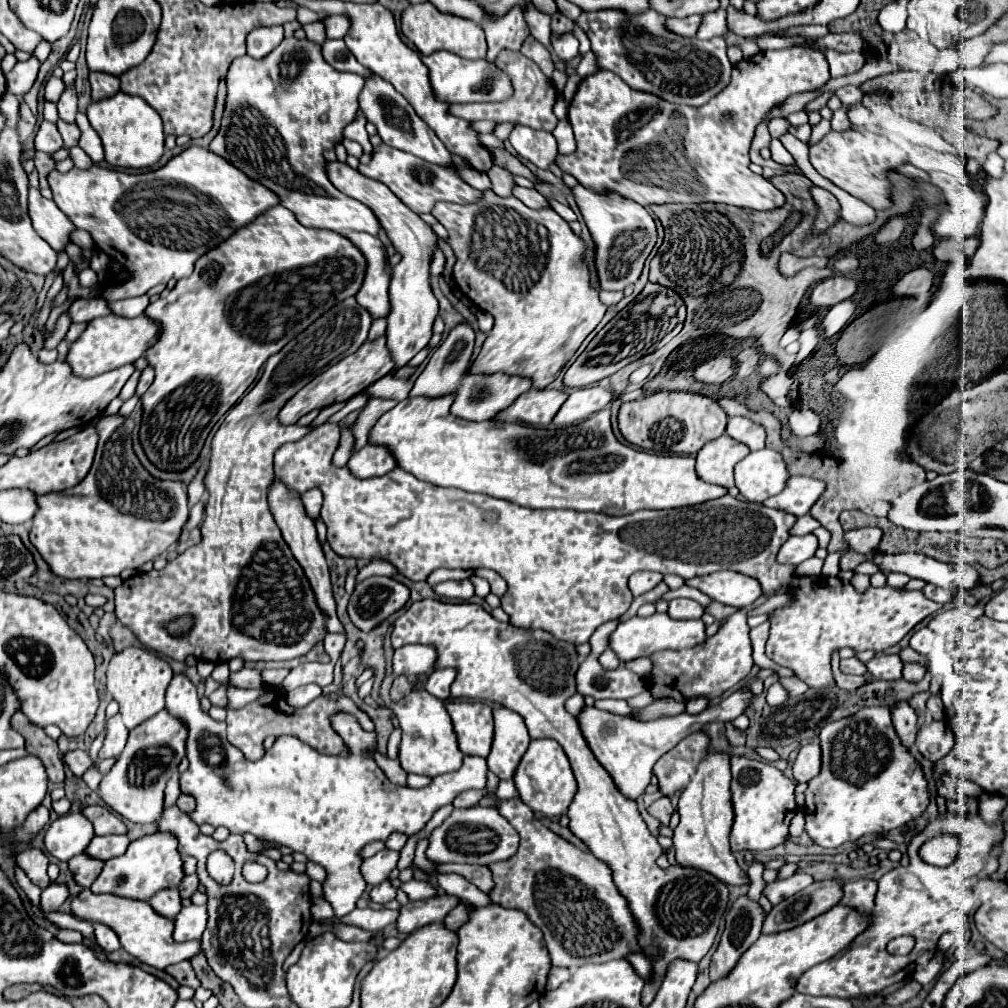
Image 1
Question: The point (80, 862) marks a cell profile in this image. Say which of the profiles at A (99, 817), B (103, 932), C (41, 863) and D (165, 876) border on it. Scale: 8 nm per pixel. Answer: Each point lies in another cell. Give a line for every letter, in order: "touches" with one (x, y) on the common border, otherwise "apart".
A: apart
B: apart
C: apart
D: touches (98, 875)

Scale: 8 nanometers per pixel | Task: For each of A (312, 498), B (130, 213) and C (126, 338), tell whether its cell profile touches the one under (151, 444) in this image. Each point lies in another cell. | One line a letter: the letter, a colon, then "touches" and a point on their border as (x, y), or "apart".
A: apart
B: touches (225, 240)
C: touches (159, 332)

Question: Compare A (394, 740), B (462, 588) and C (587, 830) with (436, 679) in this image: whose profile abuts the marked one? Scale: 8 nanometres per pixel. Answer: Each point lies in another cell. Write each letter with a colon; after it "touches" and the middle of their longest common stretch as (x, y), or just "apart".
A: apart
B: apart
C: touches (454, 678)

